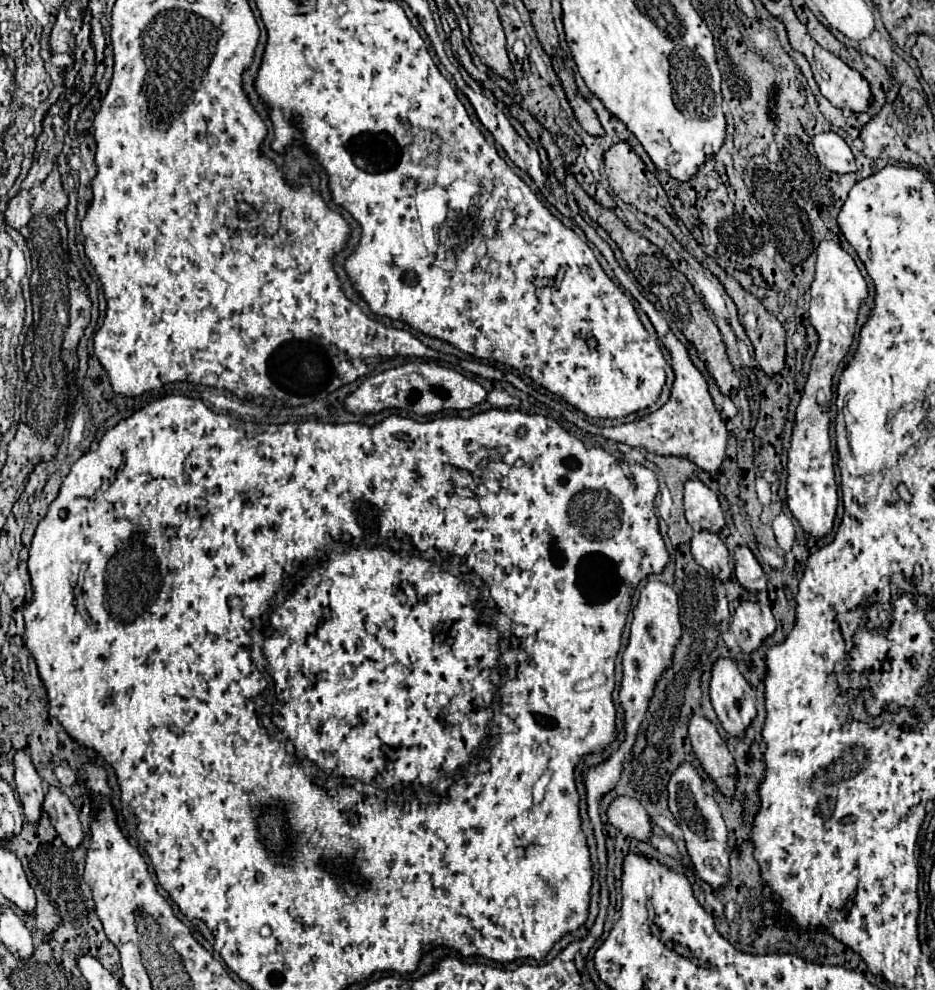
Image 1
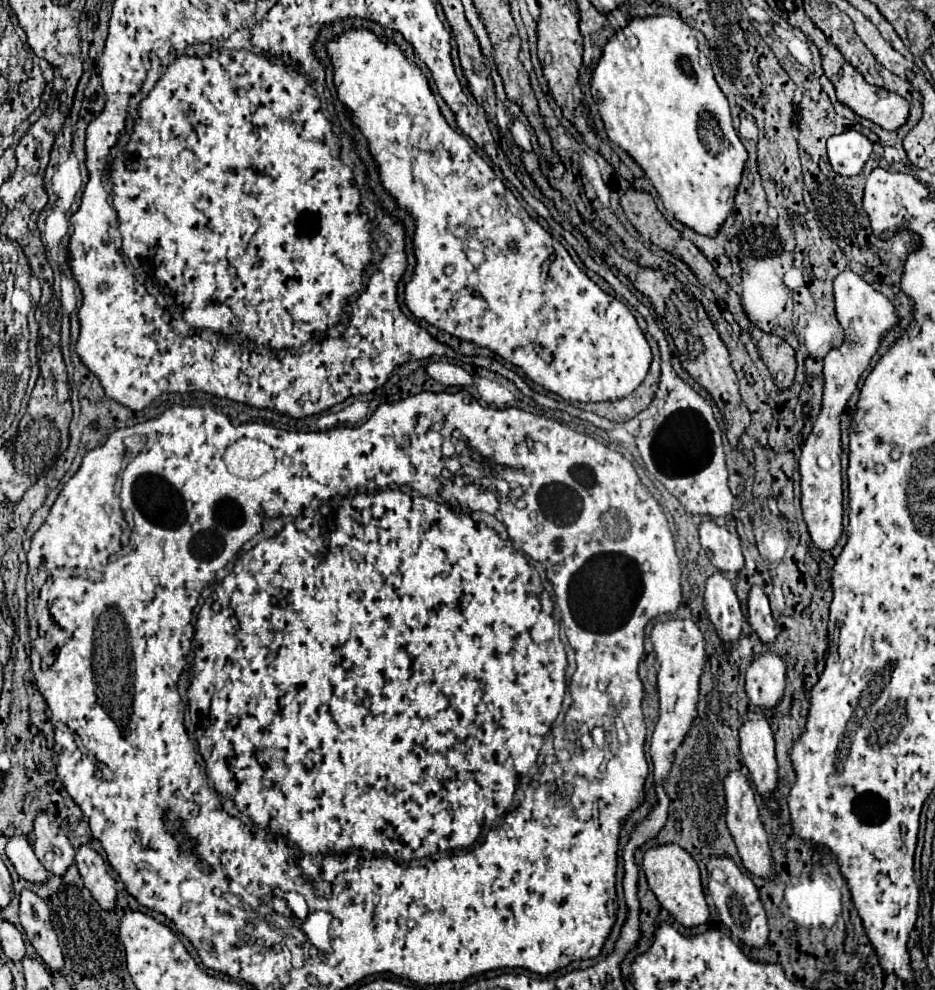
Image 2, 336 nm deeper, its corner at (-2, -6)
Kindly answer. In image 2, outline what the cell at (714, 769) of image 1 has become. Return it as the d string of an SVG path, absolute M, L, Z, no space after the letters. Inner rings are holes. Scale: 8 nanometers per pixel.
M730 770L724 778L724 798L726 798L726 824L728 830L736 842L738 854L742 858L742 864L748 872L764 878L772 878L774 874L774 864L770 858L770 848L768 848L768 836L764 832L764 826L758 816L758 806L754 798L754 788L750 780L740 772L740 770Z

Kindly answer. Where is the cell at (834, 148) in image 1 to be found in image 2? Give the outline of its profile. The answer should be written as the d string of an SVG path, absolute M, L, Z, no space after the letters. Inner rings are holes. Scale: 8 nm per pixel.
M848 130L828 138L828 160L840 176L856 176L870 158L872 144L856 130Z

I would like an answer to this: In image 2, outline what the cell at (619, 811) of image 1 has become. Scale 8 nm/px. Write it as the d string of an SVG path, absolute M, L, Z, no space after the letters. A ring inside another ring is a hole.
M662 844L654 846L644 852L644 864L648 886L654 890L658 902L684 926L698 926L704 924L710 916L710 908L704 898L702 882L700 882L700 870L698 864L692 860L692 856L676 846L676 844Z

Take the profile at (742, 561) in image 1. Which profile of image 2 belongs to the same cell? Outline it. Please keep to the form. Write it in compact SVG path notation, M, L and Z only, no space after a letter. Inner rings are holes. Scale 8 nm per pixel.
M760 586L750 588L748 620L750 620L750 626L760 636L762 642L774 642L776 640L780 630L774 624L774 618L772 618L770 606L768 606L768 598L766 598L766 594L764 594L764 590Z

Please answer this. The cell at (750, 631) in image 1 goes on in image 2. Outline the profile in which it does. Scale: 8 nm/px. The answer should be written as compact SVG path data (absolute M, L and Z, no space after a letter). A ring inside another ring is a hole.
M764 652L754 658L746 670L746 694L758 708L772 708L784 692L786 668L776 652Z

